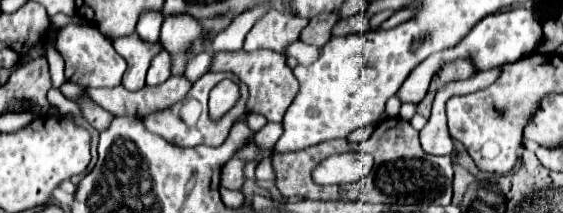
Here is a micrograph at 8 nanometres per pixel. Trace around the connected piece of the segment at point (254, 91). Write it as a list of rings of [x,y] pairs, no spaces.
[[[212,51],[210,71],[230,71],[248,87],[248,113],[260,113],[268,121],[282,121],[286,109],[298,93],[298,81],[286,65],[282,53],[276,51]]]

